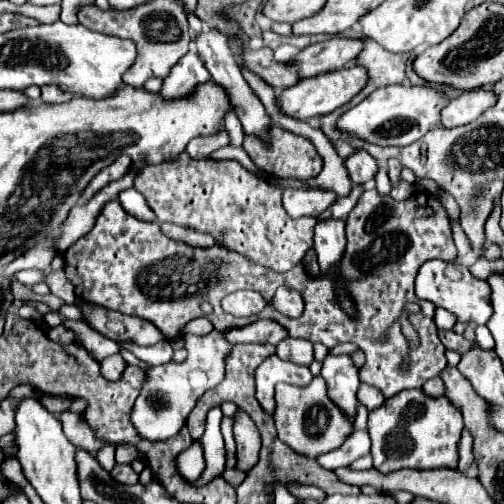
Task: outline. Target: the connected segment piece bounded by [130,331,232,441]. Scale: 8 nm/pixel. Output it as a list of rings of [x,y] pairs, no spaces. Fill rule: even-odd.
[[[212,331],[208,335],[186,333],[184,347],[188,351],[188,357],[182,363],[168,361],[164,365],[146,369],[146,379],[142,383],[140,395],[130,415],[132,425],[136,427],[142,439],[164,441],[180,433],[196,401],[206,393],[206,389],[216,387],[224,379],[224,359],[232,347],[228,345],[228,341],[224,341],[222,333],[218,331]]]

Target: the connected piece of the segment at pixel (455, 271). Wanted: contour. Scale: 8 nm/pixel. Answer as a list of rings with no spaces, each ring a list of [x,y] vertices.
[[[440,259],[426,261],[418,269],[418,275],[416,275],[416,295],[420,299],[432,301],[436,307],[448,309],[460,321],[474,321],[476,325],[486,325],[488,317],[492,315],[488,283],[472,277],[472,273],[458,261],[454,261],[454,263],[440,261]]]

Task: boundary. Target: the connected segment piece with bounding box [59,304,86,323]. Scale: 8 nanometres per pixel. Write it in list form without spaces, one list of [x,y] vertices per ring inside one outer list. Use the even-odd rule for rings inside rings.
[[[65,304],[64,306],[62,306],[59,309],[59,315],[63,318],[79,320],[86,323],[86,321],[84,321],[84,318],[82,317],[81,311],[74,304]]]

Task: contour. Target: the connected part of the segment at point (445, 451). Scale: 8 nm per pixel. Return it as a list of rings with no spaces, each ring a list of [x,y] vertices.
[[[420,389],[400,391],[396,397],[386,399],[378,409],[368,415],[368,431],[372,439],[372,459],[380,473],[400,469],[458,469],[458,443],[464,429],[462,413],[444,397],[426,397]]]

